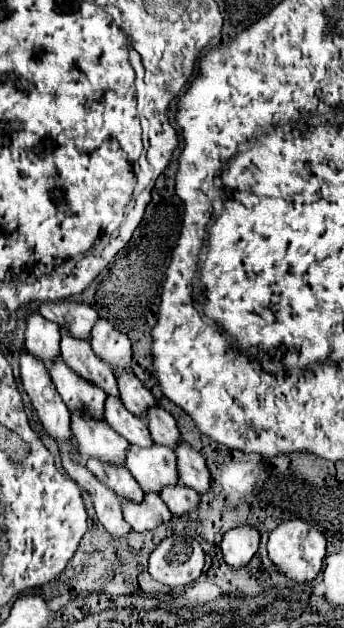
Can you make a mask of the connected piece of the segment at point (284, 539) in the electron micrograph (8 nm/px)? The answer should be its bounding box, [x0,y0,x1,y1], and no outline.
[268,518,326,582]

